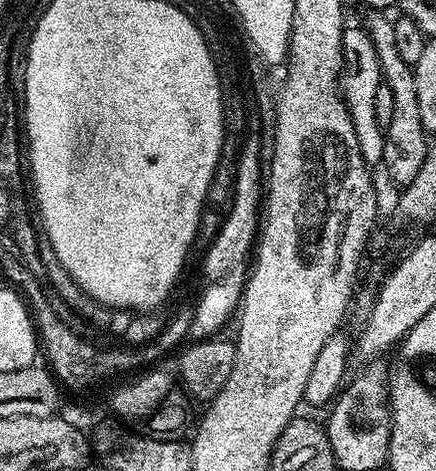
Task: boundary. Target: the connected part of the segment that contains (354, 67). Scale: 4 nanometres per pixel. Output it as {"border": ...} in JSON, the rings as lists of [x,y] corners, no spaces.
{"border":[[[343,27],[342,30],[342,71],[340,73],[340,95],[346,103],[346,109],[350,112],[352,126],[356,126],[356,138],[360,142],[360,154],[365,158],[367,165],[378,166],[382,163],[382,151],[384,150],[384,132],[379,128],[375,117],[376,90],[383,83],[380,70],[380,58],[376,58],[376,46],[372,46],[372,38],[365,27]]]}

